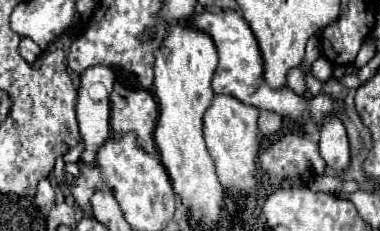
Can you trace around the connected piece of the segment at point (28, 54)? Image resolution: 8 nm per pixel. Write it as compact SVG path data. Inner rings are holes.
M22 38L20 40L20 56L28 62L28 64L32 64L38 56L40 56L40 48L38 48L38 44L34 44L30 38Z

